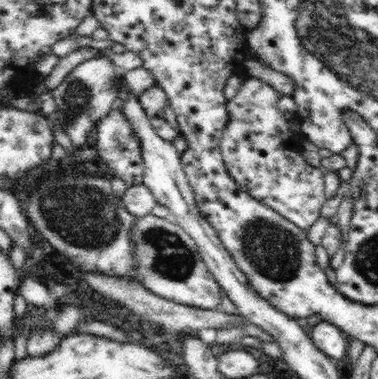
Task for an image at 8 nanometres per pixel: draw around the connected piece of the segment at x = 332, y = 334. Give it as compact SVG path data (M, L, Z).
M321 321L314 325L310 330L310 338L314 341L317 349L335 361L343 359L347 353L349 345L347 336L330 321Z

